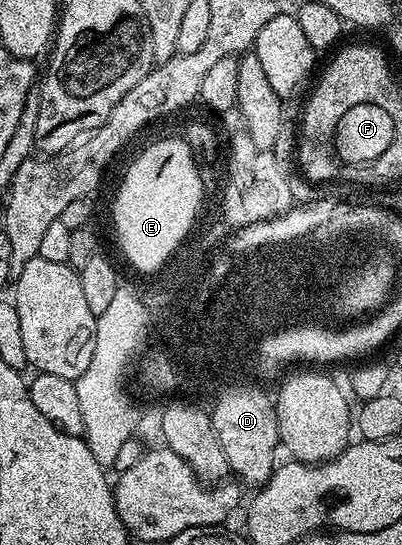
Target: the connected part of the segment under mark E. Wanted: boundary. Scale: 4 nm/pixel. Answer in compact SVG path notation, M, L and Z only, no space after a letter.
M181 136L166 137L163 141L154 141L130 166L118 185L118 194L114 197L112 208L112 228L118 236L118 245L127 257L129 266L139 265L152 272L160 265L162 258L170 249L174 248L178 238L186 232L190 218L194 214L194 204L197 204L199 186L193 165L191 165L192 151L188 143Z

